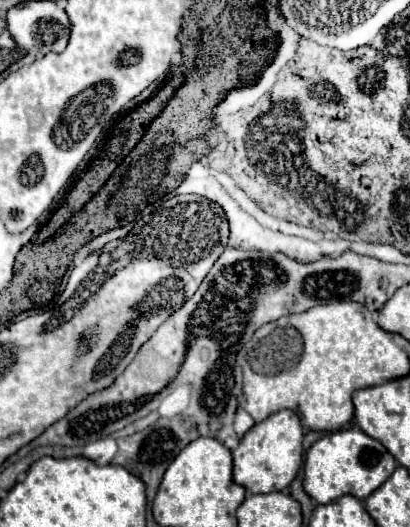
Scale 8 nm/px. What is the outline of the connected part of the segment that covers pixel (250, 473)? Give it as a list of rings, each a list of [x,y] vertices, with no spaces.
[[[278,411],[270,415],[266,421],[256,423],[240,441],[238,449],[232,453],[234,471],[232,477],[238,485],[248,489],[250,493],[270,493],[282,491],[290,487],[298,469],[302,465],[302,425],[300,417],[294,411]]]

